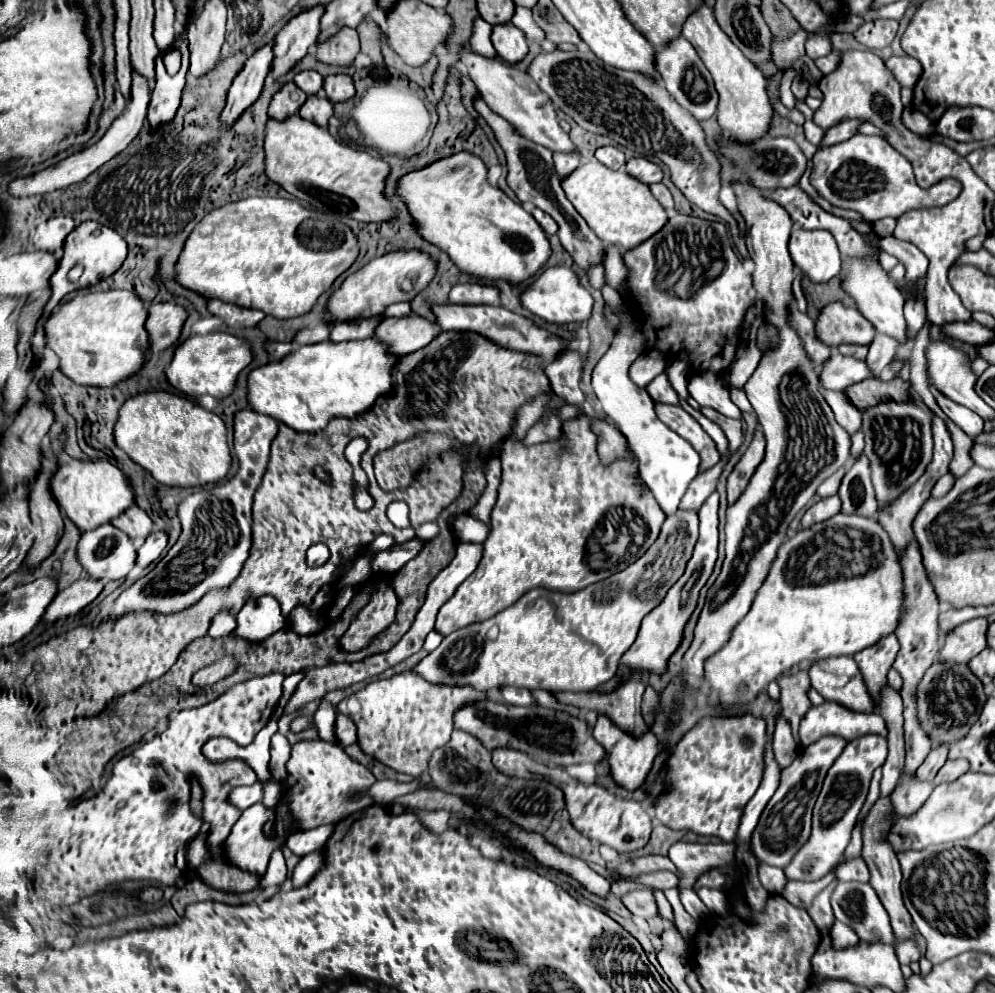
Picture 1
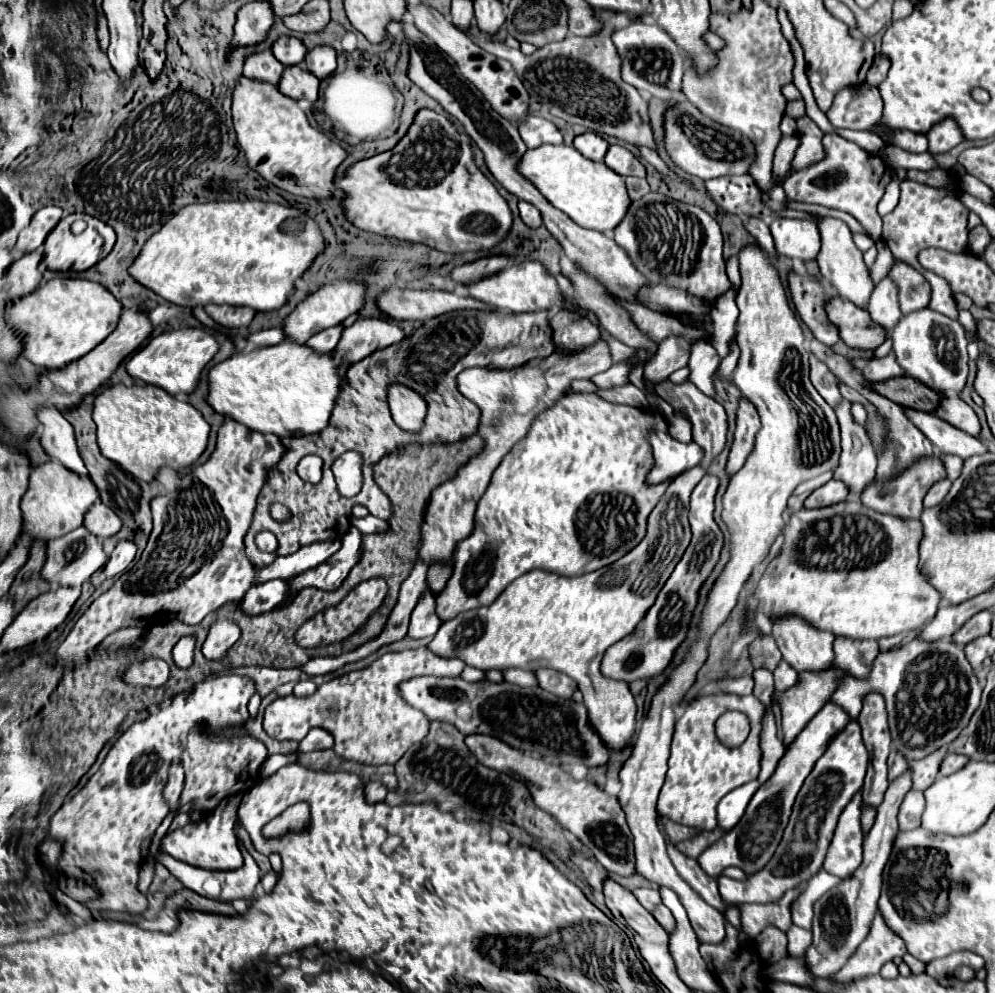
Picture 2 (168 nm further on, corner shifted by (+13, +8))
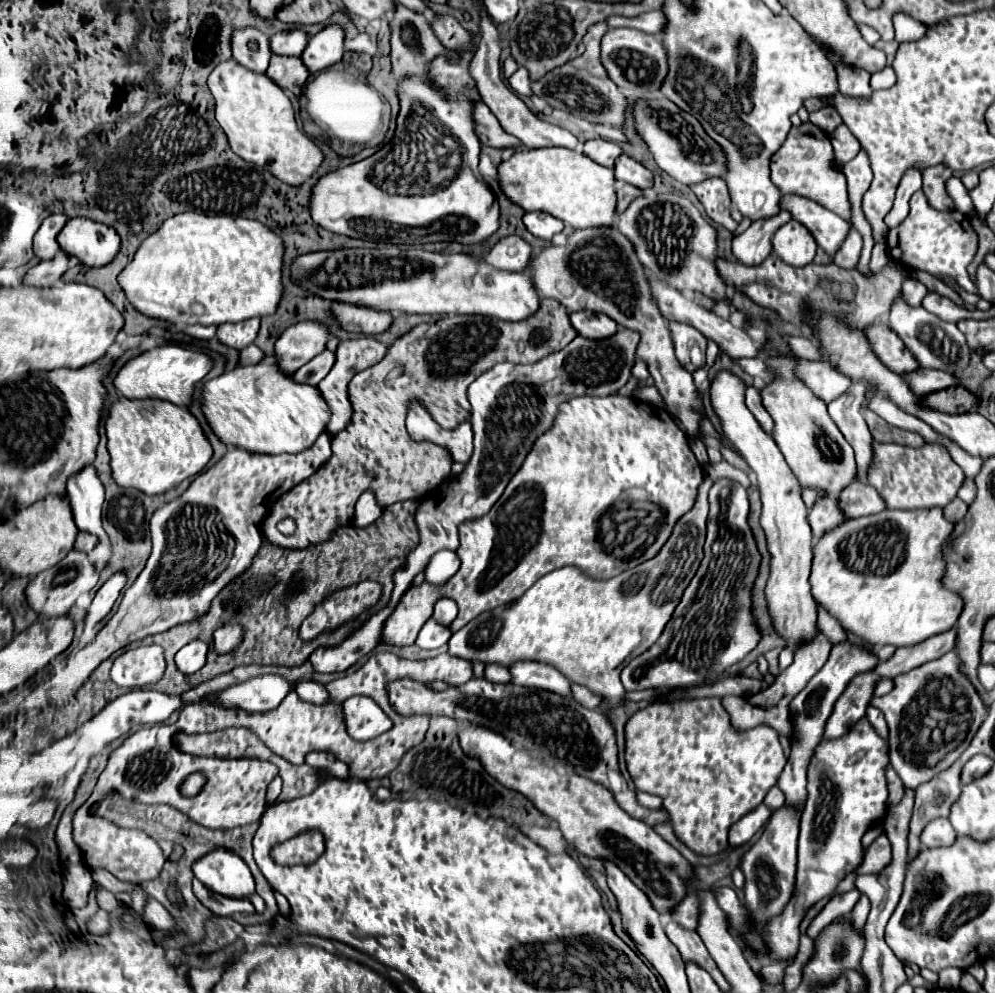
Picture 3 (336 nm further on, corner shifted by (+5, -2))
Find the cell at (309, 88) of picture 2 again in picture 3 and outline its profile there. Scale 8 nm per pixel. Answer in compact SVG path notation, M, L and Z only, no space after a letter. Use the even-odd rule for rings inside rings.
M271 54L267 76L281 88L291 90L295 96L301 94L303 84L309 78L307 66L303 66L299 56L279 56Z

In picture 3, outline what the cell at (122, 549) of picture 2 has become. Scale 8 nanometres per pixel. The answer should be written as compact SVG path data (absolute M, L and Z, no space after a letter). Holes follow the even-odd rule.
M117 572L115 576L111 576L111 578L97 590L97 594L95 594L95 598L93 598L93 602L91 602L89 610L87 610L87 616L85 616L85 630L93 628L97 622L101 622L101 620L111 612L111 608L113 608L117 596L119 596L119 592L121 592L121 588L125 586L125 580L127 580L127 578L123 576L123 572Z

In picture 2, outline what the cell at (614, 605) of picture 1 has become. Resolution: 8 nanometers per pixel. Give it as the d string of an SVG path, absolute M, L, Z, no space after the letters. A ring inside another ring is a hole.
M695 466L681 476L677 476L665 490L665 494L659 498L657 506L647 518L647 534L631 552L627 552L617 562L599 568L591 574L583 574L577 578L565 578L557 574L549 574L543 570L531 570L529 574L523 574L515 582L511 582L501 596L491 606L481 606L469 612L461 612L453 620L447 620L441 624L435 638L427 644L431 652L445 658L459 658L467 666L479 668L479 670L509 670L509 668L529 668L537 670L541 666L553 668L557 672L563 672L571 676L583 695L583 703L587 708L589 722L595 728L595 732L601 736L603 744L609 750L623 750L629 746L629 740L637 732L637 706L633 700L633 694L629 692L627 682L617 682L603 678L599 664L605 654L605 650L627 636L635 624L643 618L643 614L651 608L651 604L657 598L657 592L663 588L665 580L671 576L675 564L681 560L689 540L691 530L687 522L689 512L689 496L695 484L705 476L705 468Z

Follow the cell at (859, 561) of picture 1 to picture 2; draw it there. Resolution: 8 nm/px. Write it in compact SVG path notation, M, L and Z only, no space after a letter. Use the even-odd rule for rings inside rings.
M843 500L827 508L803 508L795 512L785 524L781 550L767 564L757 582L753 594L757 604L747 608L743 632L757 628L755 618L759 612L769 620L799 616L817 630L853 640L879 640L929 624L937 614L941 596L931 584L927 584L917 568L921 530L919 520L907 524L905 520L895 520L895 516L883 516L871 508L867 510L859 500Z

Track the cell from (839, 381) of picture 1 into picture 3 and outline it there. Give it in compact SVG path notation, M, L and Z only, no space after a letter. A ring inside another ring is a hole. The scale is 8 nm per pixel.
M919 368L915 370L915 374L907 374L905 376L907 382L911 382L911 390L915 390L915 394L929 396L933 392L951 388L951 386L959 386L959 378L945 372L945 370L927 370L927 368Z

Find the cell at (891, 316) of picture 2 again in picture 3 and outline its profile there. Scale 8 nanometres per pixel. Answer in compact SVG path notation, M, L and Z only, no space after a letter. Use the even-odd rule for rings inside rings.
M909 276L909 278L903 280L903 296L907 298L907 302L919 306L923 302L923 298L927 296L927 292L929 292L927 286L921 284L919 280L915 280L913 276Z

